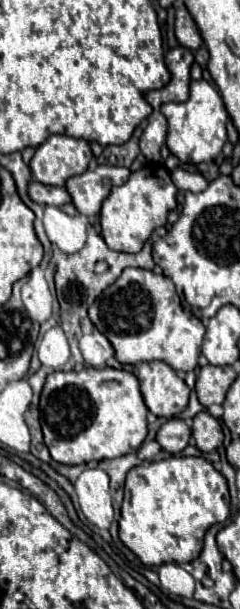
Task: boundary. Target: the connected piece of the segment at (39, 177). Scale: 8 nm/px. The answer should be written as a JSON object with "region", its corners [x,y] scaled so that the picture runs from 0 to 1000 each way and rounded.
{"region":[[[213,222],[138,255],[121,274],[138,294],[179,304],[271,304],[304,287],[338,287],[388,251],[354,228]]]}

